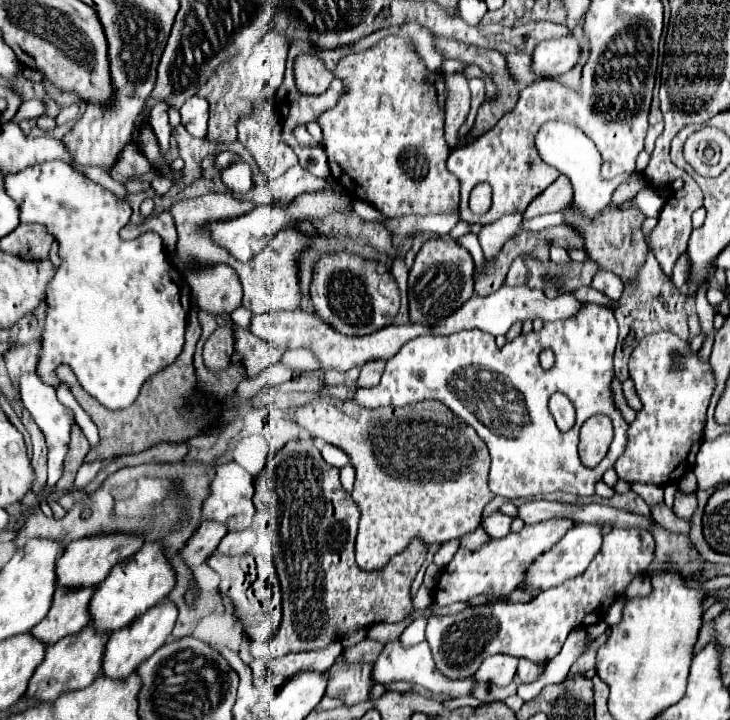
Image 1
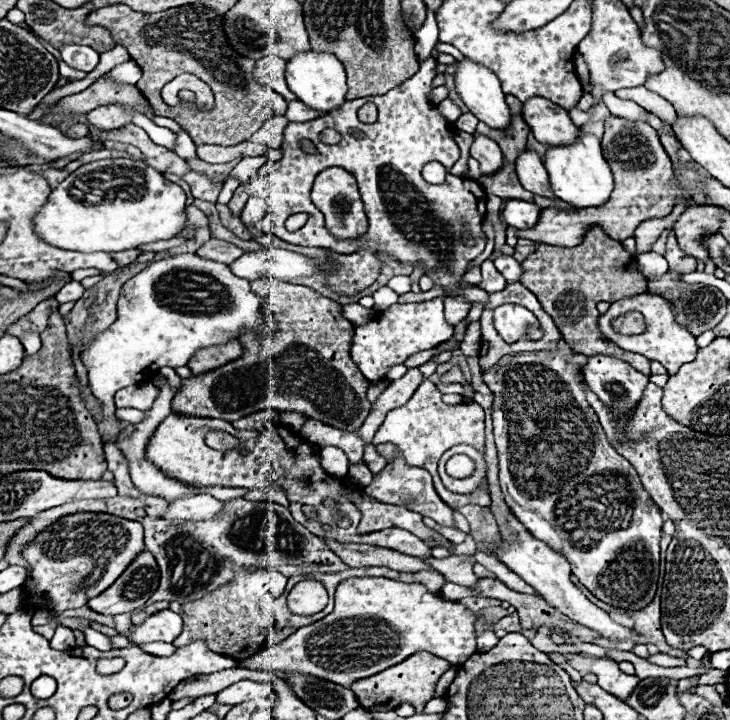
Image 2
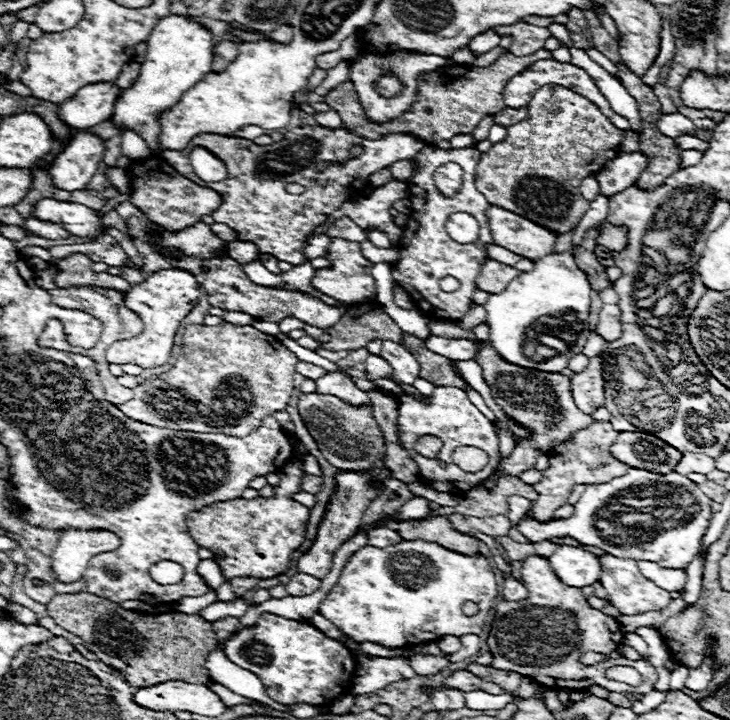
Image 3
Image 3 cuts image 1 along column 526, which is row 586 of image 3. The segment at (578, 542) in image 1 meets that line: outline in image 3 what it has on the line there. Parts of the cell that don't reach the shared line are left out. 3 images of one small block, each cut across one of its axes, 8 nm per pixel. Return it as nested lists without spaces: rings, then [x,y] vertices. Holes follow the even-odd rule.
[[[560,546],[552,556],[548,556],[550,566],[554,568],[556,576],[574,588],[584,588],[598,582],[602,566],[598,556],[574,546]]]

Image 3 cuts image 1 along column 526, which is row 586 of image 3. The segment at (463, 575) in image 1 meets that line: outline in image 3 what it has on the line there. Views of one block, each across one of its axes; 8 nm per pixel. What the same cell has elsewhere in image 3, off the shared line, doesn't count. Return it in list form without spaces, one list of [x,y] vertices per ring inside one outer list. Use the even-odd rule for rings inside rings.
[[[530,556],[522,562],[522,580],[528,588],[528,598],[520,602],[500,600],[496,606],[496,614],[492,620],[490,636],[488,636],[488,650],[492,654],[492,666],[498,670],[514,670],[522,676],[532,678],[534,682],[558,688],[562,680],[562,688],[572,690],[586,690],[592,684],[606,686],[610,692],[634,692],[634,694],[648,694],[654,690],[656,684],[656,670],[650,662],[634,662],[634,660],[606,660],[594,666],[586,666],[580,662],[584,652],[612,652],[622,642],[620,624],[588,606],[586,596],[580,588],[564,586],[552,572],[550,564],[542,556]],[[612,666],[630,666],[642,674],[640,686],[628,686],[622,682],[608,680],[604,672]]]

